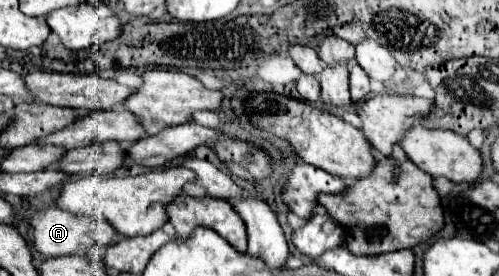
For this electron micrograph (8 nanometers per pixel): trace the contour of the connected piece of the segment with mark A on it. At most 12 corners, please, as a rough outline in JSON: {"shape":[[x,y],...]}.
{"shape":[[57,206],[31,220],[45,256],[85,256],[121,234]]}

